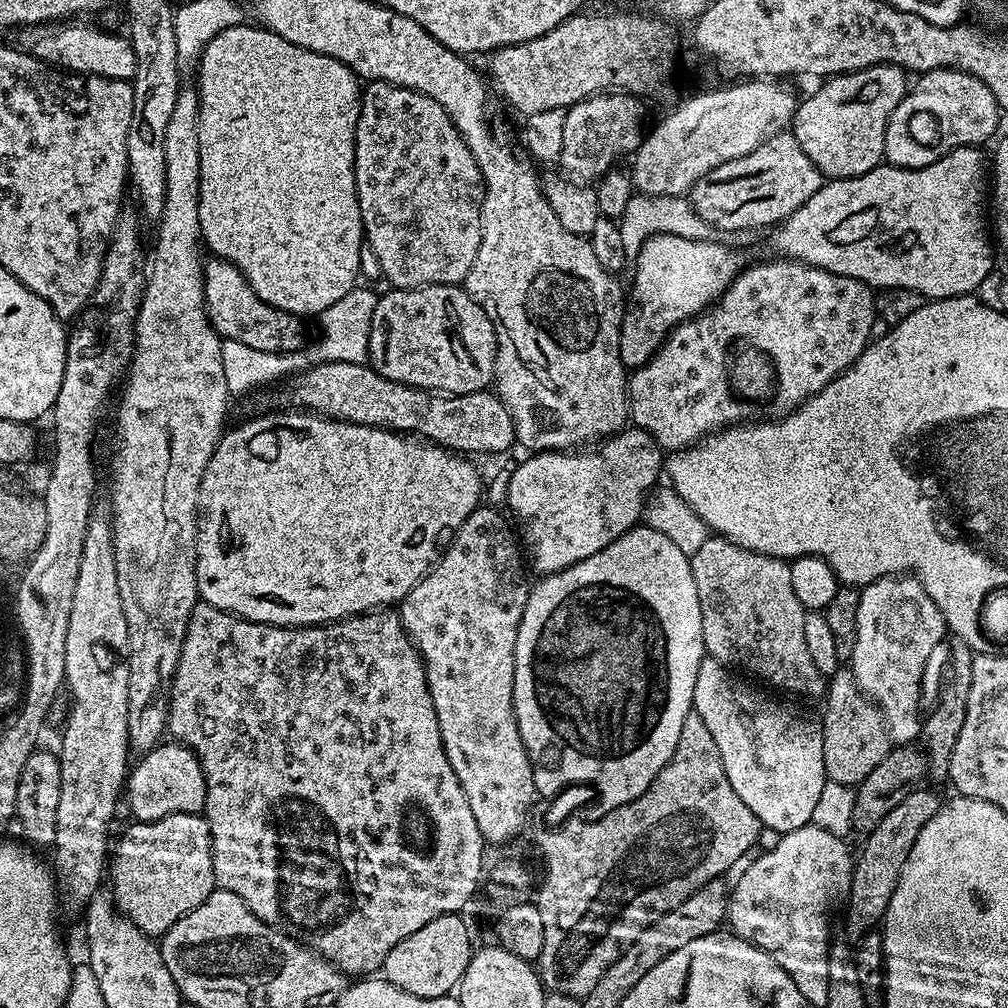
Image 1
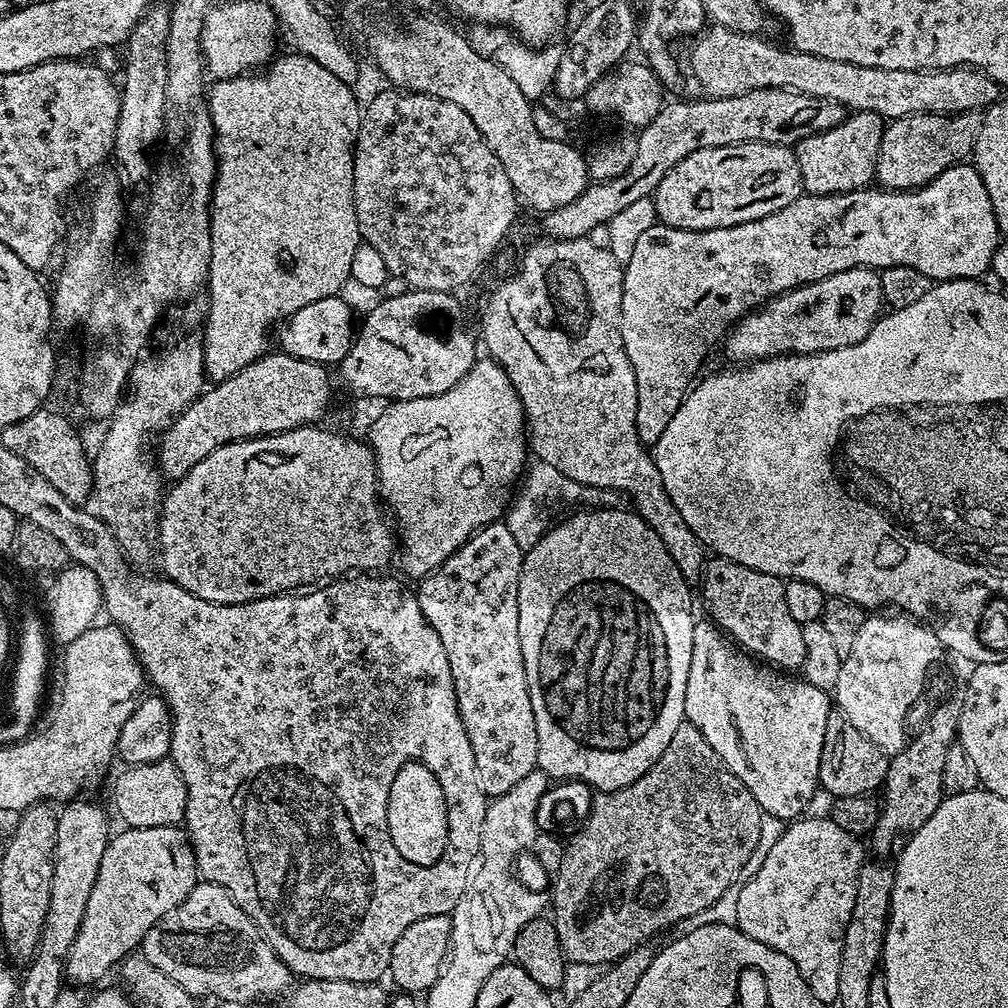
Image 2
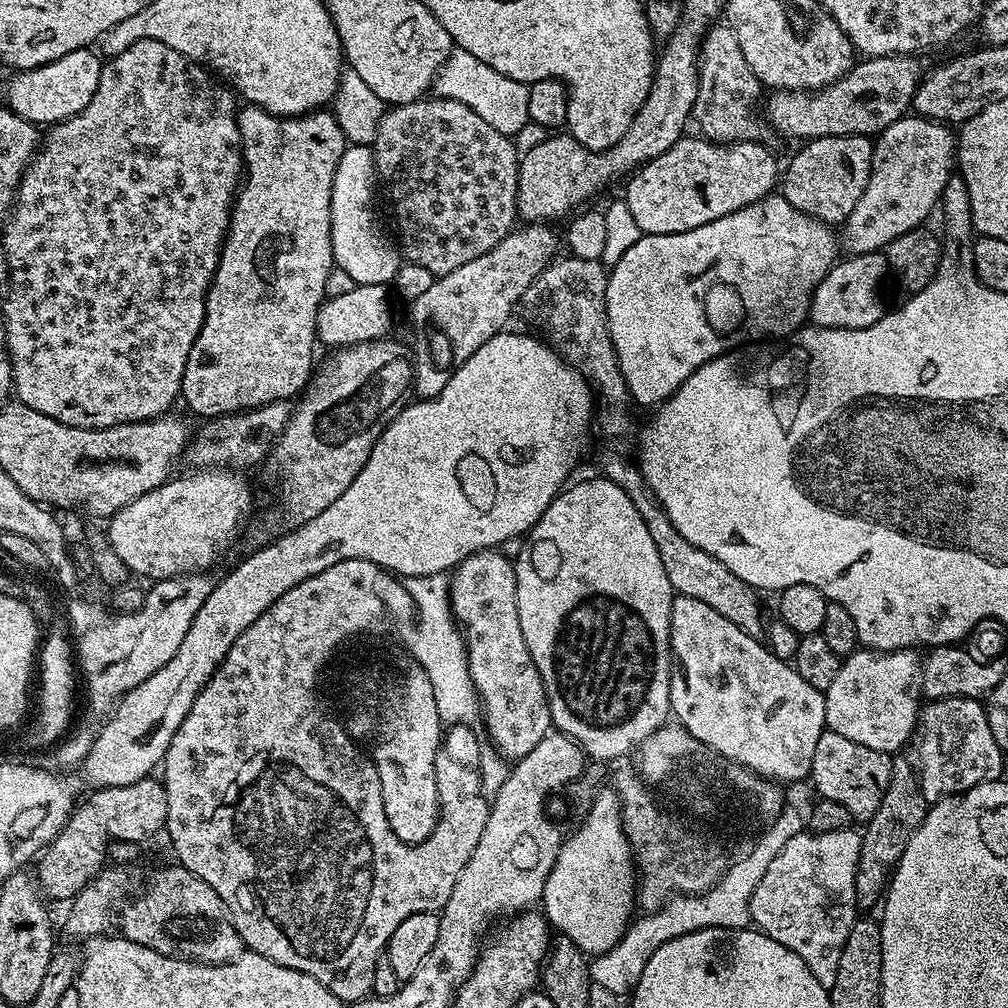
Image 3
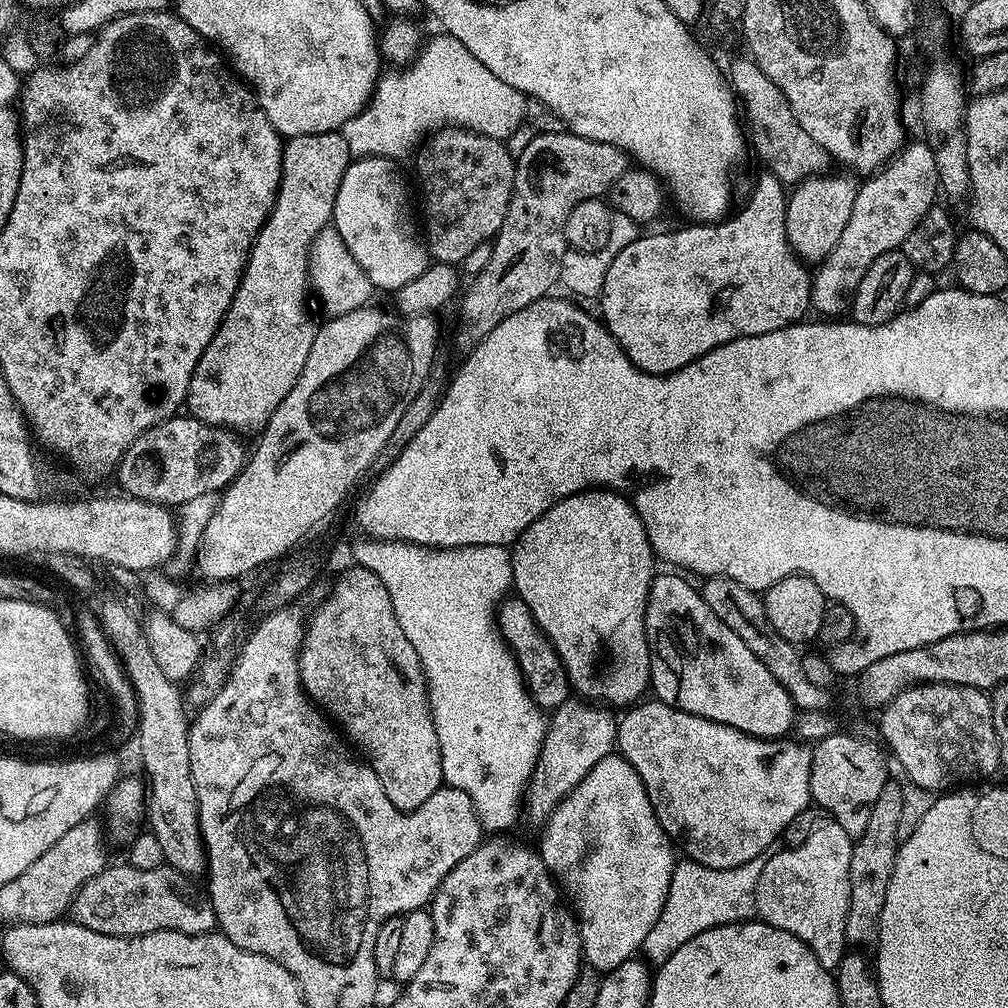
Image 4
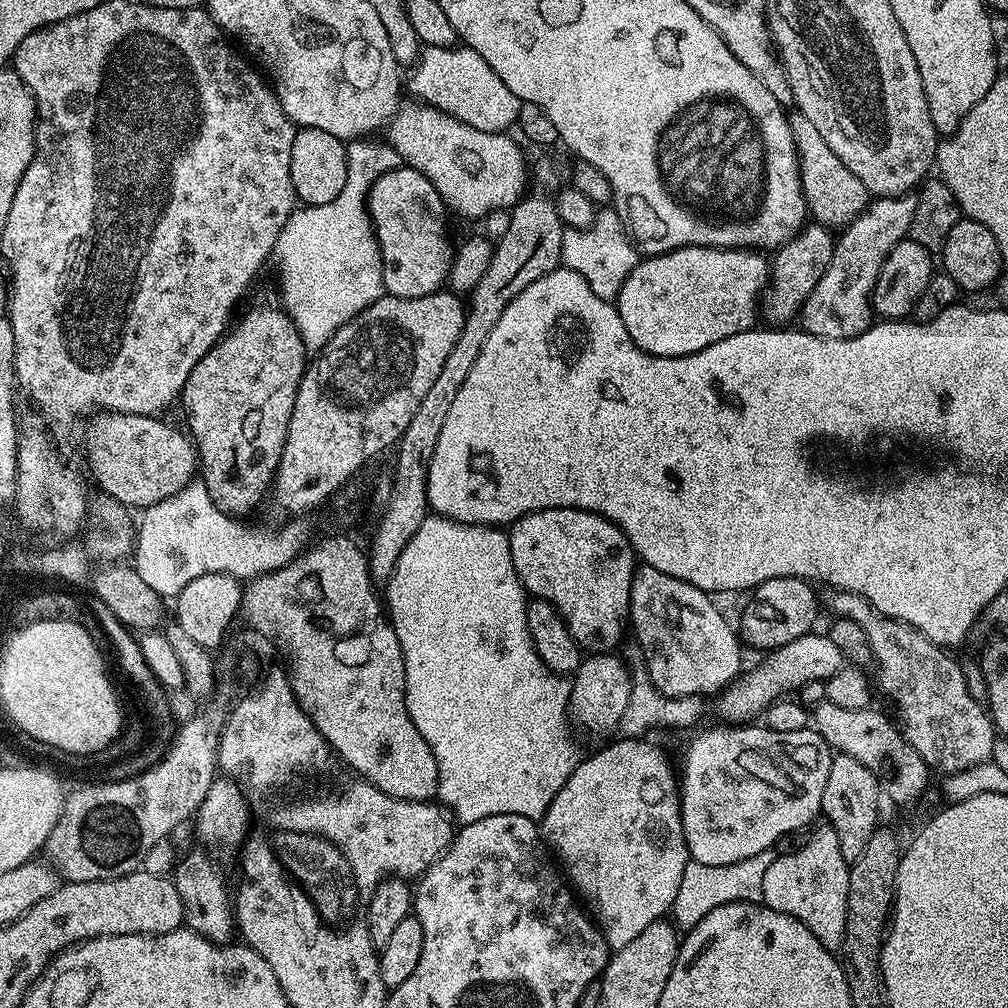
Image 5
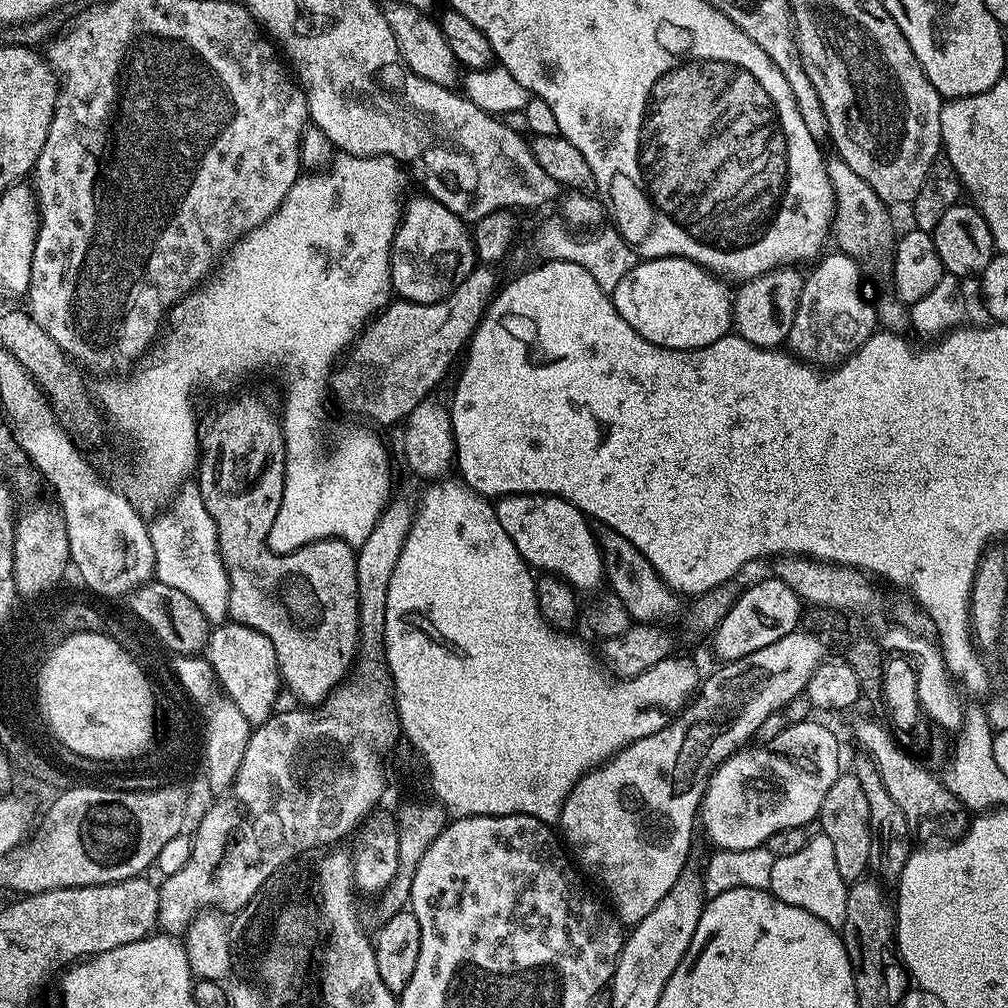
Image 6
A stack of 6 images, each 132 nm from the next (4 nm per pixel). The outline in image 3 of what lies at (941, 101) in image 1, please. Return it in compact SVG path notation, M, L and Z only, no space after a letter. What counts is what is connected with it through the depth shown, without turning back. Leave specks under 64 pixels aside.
M909 114L886 126L872 145L872 169L858 206L842 225L842 248L857 256L879 252L894 238L917 231L931 212L937 211L946 182L954 175L958 140L949 125Z

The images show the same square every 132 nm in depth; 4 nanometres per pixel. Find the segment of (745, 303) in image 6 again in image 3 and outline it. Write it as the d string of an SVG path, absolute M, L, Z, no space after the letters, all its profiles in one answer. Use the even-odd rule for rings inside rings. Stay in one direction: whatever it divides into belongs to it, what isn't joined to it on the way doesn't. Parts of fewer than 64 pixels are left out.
M823 136L809 140L782 168L782 194L794 210L802 210L829 226L843 225L858 206L872 169L873 141L867 136ZM784 184L784 188L783 188Z

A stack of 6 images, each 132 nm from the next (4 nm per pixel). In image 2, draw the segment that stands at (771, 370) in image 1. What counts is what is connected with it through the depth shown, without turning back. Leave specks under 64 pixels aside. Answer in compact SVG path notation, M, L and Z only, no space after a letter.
M851 268L830 278L795 288L768 300L732 325L722 349L732 362L764 360L768 356L787 356L838 350L862 342L876 325L882 312L884 295L880 272L875 268Z

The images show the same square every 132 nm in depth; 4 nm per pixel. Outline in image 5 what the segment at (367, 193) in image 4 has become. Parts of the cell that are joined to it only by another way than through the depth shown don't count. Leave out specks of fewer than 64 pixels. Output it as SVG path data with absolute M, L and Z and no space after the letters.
M401 166L382 174L368 192L368 216L380 247L384 291L398 298L422 298L441 291L452 265L454 244L448 241L444 221L444 199L434 190L430 178L418 170Z

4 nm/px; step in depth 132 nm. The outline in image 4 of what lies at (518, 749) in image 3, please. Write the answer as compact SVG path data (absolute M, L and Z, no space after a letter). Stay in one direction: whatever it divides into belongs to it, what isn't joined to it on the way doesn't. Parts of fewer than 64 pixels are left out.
M505 598L500 601L496 610L496 626L500 630L500 636L508 649L512 651L512 657L516 659L516 665L524 676L524 687L532 696L532 701L541 710L555 710L559 704L565 704L570 698L570 685L568 675L554 650L554 646L546 638L546 634L534 622L534 614L518 598Z

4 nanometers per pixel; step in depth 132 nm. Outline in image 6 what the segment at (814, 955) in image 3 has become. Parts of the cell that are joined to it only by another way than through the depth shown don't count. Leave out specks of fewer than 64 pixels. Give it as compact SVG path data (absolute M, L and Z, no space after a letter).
M814 834L802 850L795 854L777 856L774 871L770 873L770 891L782 902L790 906L798 906L798 910L806 910L806 914L814 914L814 918L822 918L826 926L837 930L843 929L846 922L846 898L849 885L838 874L838 865L834 859L834 846L830 838L823 834Z

